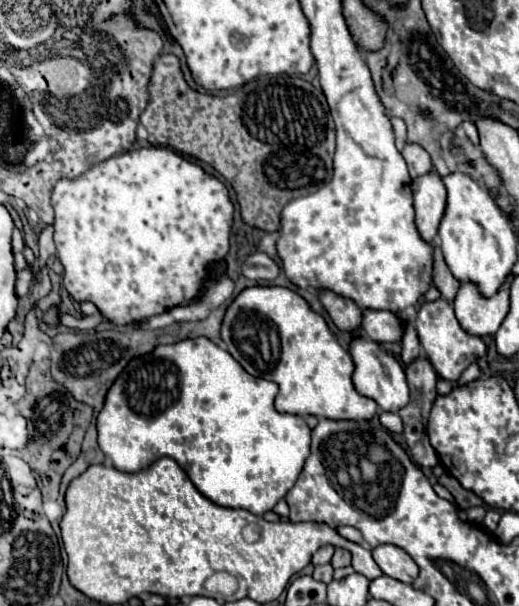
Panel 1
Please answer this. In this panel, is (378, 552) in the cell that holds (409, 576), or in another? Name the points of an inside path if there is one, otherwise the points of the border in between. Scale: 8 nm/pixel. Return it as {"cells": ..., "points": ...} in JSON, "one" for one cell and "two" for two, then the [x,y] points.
{"cells":"one","points":[[389,570]]}

